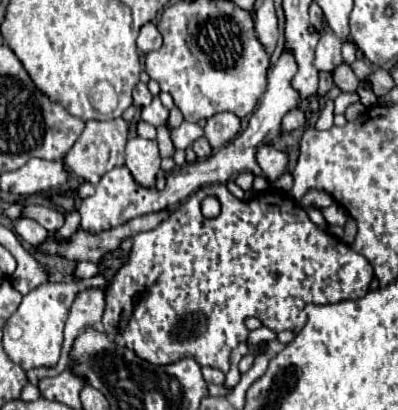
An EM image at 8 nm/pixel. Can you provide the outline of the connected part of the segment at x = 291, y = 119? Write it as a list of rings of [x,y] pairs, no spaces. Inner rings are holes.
[[[298,108],[290,110],[290,112],[284,116],[284,120],[282,120],[282,130],[286,130],[286,132],[298,130],[300,126],[304,126],[304,118],[306,118],[306,114],[304,114],[302,110],[298,110]]]

